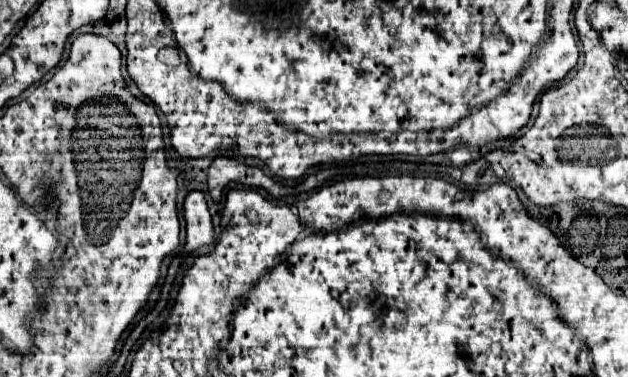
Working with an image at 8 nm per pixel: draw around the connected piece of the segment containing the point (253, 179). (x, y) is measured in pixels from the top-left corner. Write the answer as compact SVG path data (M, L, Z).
M216 157L208 167L208 191L214 201L220 201L222 189L228 183L242 183L242 185L260 185L268 193L276 195L276 181L260 175L254 167L246 167L244 163L230 159L230 157Z

